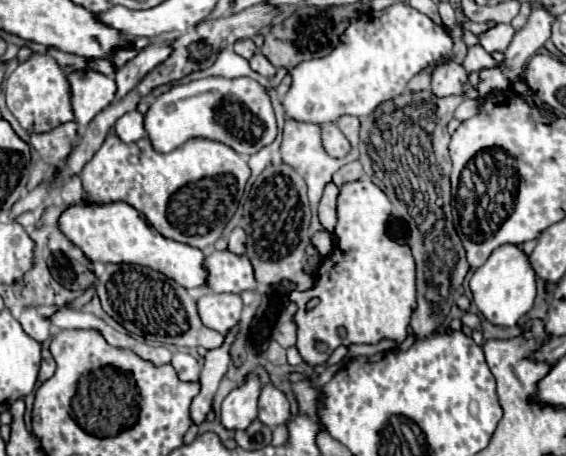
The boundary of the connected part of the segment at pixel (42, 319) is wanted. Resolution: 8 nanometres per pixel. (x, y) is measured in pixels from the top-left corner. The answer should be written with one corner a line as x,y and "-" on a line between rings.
27,306
23,308
19,322
23,326
23,330
35,338
37,342
43,342
51,336
51,324
49,318
53,312
59,312
63,306

